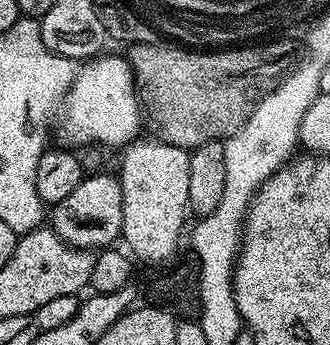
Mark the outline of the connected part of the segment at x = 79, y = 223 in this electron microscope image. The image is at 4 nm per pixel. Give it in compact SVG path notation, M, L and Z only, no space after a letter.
M89 173L62 200L50 210L50 229L66 244L76 246L80 250L99 252L111 247L112 242L121 237L122 228L122 188L119 177L112 174Z

